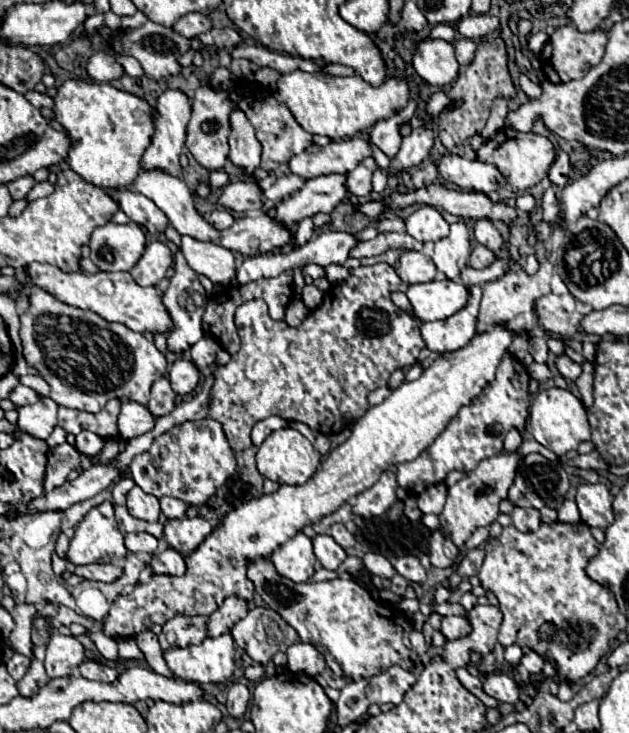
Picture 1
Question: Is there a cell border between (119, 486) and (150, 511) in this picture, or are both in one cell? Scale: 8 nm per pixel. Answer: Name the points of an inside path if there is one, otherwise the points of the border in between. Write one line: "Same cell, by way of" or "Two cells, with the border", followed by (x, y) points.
Two cells, with the border (125, 505), (127, 503), (128, 491), (130, 491), (130, 489), (132, 489), (132, 487), (134, 487), (135, 484)

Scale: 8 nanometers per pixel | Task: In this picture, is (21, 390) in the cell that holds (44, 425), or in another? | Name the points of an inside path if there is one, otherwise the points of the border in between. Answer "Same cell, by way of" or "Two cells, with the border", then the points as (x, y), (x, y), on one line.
Two cells, with the border (17, 409), (26, 405), (33, 405), (34, 403), (37, 403), (39, 400), (41, 400), (41, 397)

